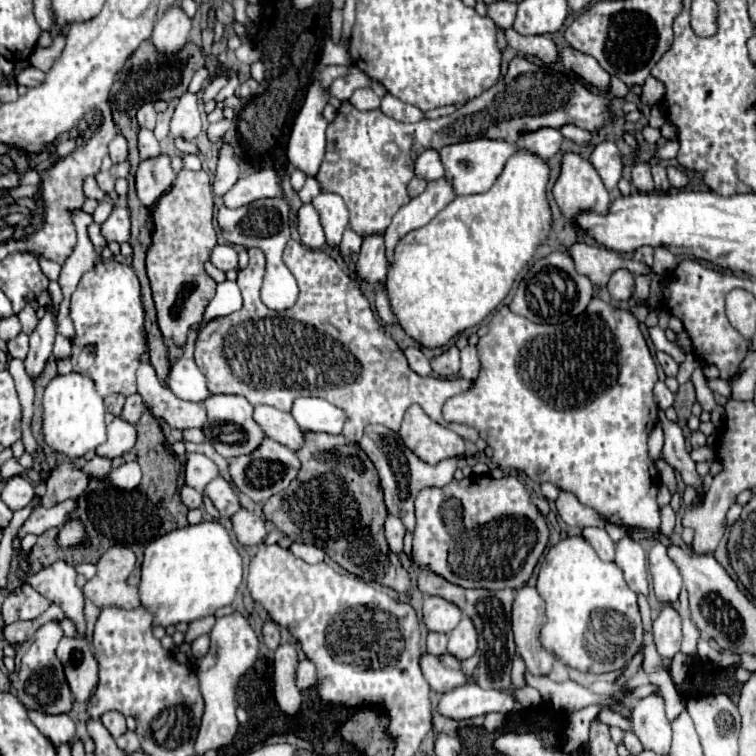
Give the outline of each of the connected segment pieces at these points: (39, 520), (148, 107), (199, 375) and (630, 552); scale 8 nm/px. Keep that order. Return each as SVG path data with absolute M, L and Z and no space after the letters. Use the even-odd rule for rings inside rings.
M66 499L62 503L56 503L52 507L36 507L36 511L32 511L32 515L28 517L28 521L24 523L24 527L18 531L20 537L24 537L26 533L34 533L34 535L42 535L46 529L52 527L62 527L78 509L78 501L76 499Z
M144 103L140 109L138 109L138 125L140 127L148 127L148 129L154 129L154 123L156 123L156 109L154 109L154 103Z
M204 323L200 327L196 327L196 331L192 331L192 339L188 339L188 347L184 347L184 355L172 365L170 369L170 377L168 377L168 387L174 395L178 395L184 401L194 401L194 403L202 403L208 397L212 397L208 385L206 385L206 377L204 373L196 367L192 351L194 351L194 341L200 333L200 329L204 327Z
M624 537L616 543L614 563L622 569L624 579L636 593L648 593L648 573L646 573L646 553L640 543Z

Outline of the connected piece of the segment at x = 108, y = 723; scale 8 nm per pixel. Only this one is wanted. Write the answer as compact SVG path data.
M108 711L108 713L104 713L100 719L102 719L104 727L110 731L110 735L112 735L114 739L126 733L126 719L124 719L124 715L120 715L118 711Z

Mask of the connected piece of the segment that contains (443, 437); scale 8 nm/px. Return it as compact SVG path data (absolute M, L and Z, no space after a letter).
M412 405L406 411L400 437L412 453L430 465L464 453L464 439L452 429L432 421L418 405Z

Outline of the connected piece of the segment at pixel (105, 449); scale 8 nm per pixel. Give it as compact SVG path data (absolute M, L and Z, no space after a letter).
M116 417L110 425L108 425L108 439L104 445L100 445L96 449L98 455L114 459L124 455L126 451L130 451L136 443L136 425Z

